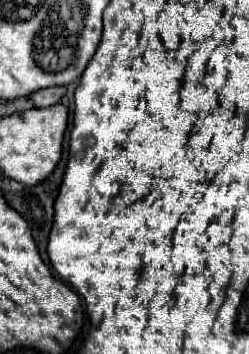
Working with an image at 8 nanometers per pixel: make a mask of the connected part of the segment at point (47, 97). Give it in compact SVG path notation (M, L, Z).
M48 87L48 89L36 91L30 99L36 103L36 107L52 107L60 103L64 93L66 93L66 87Z

